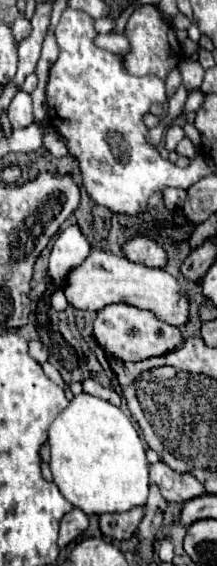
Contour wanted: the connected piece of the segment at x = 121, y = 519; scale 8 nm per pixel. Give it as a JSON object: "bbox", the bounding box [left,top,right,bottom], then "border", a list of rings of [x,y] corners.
{"bbox":[100,507,144,539],"border":[[[134,507],[126,513],[110,513],[110,515],[100,515],[100,529],[106,537],[112,539],[130,539],[142,521],[144,507]]]}

